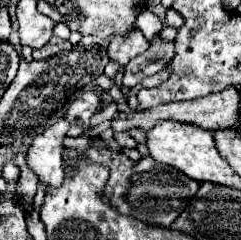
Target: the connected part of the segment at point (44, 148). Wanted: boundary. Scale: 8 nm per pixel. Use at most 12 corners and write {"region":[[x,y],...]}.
{"region":[[67,121],[39,133],[27,165],[45,187],[59,187]]}

